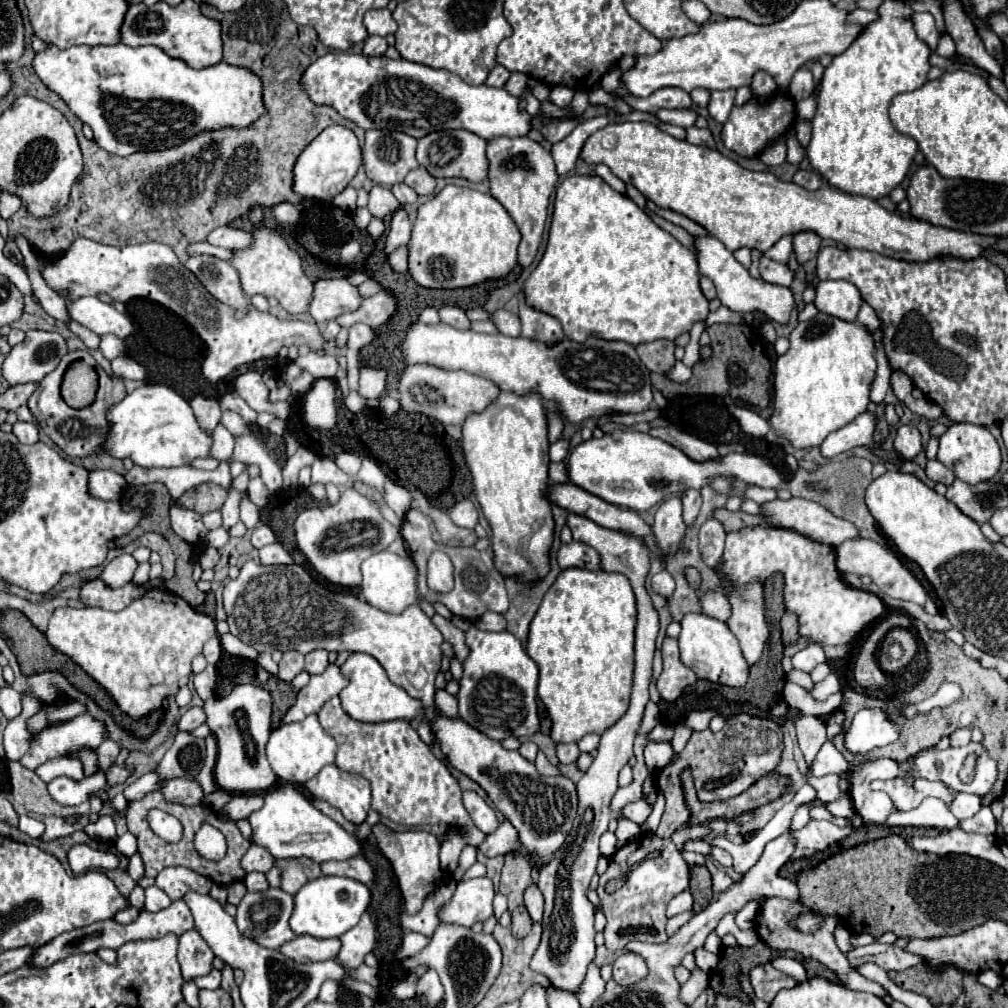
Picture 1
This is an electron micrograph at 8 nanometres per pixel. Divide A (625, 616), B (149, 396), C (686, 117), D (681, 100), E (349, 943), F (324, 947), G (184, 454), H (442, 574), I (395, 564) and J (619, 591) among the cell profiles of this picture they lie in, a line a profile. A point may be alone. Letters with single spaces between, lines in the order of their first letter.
A J
B G
C
D
E
F
H
I

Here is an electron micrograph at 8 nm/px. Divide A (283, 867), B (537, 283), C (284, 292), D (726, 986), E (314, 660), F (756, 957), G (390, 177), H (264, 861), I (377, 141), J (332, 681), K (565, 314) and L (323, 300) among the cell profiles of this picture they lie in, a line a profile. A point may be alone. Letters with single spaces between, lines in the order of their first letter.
A
B K
C
D F
E
G I
H
J
L

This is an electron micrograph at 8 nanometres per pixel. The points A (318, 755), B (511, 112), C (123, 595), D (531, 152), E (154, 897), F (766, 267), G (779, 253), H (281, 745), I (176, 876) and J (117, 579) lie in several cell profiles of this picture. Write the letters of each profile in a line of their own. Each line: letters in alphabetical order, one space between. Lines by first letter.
A H
B
C
D
E
F
G
I
J

